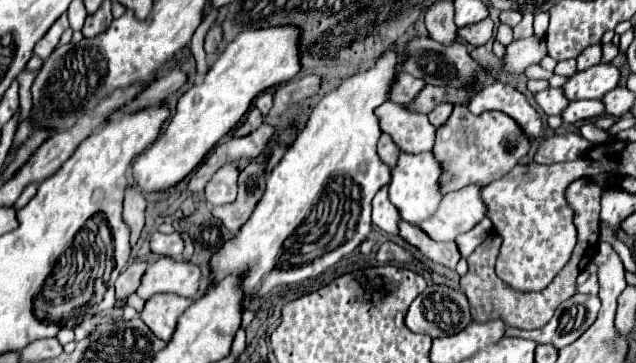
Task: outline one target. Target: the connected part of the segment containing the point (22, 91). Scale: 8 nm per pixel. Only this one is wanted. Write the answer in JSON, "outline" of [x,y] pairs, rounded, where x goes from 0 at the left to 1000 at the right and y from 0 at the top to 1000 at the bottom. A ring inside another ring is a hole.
{"outline":[[[39,190],[33,207],[30,207],[30,262],[33,262],[33,328],[39,328],[46,311],[49,311],[49,295],[52,295],[52,278],[49,278],[49,234],[55,223],[61,196],[46,196]]]}

